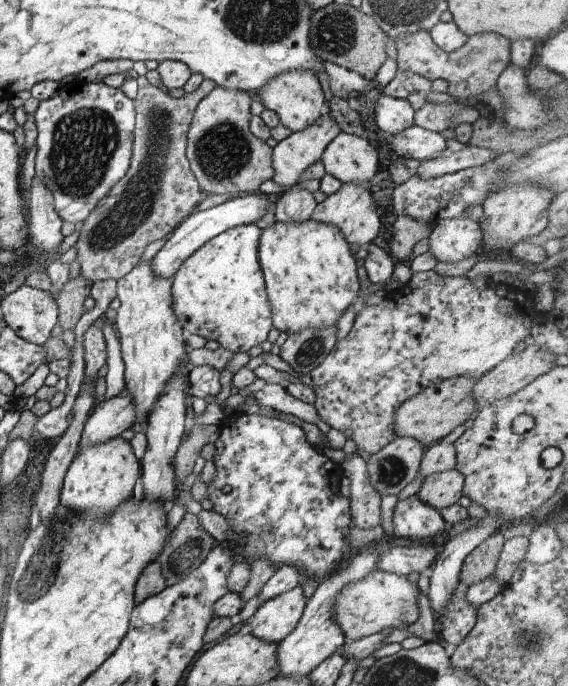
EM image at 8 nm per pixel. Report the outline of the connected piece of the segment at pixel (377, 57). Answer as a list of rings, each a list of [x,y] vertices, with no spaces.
[[[334,2],[313,12],[309,33],[310,48],[319,59],[357,72],[366,80],[375,80],[376,72],[386,62],[387,34],[378,26],[374,17],[349,3]]]

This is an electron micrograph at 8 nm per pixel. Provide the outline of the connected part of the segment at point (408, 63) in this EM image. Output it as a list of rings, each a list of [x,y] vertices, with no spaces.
[[[428,31],[400,34],[395,39],[397,50],[397,65],[399,70],[410,70],[431,81],[442,79],[450,84],[450,94],[458,103],[464,103],[471,97],[479,97],[482,93],[496,88],[496,83],[502,71],[511,64],[511,41],[501,34],[492,31],[481,32],[467,37],[464,46],[452,52],[442,50]]]

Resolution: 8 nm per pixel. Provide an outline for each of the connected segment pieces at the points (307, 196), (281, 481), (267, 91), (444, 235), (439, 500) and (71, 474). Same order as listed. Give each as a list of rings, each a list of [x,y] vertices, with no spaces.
[[[296,184],[278,195],[275,220],[278,222],[306,222],[312,218],[316,205],[312,192]]]
[[[232,412],[219,429],[221,433],[215,442],[217,451],[213,460],[216,477],[207,489],[213,510],[232,525],[226,541],[237,549],[238,559],[268,560],[278,569],[290,564],[302,572],[305,580],[322,580],[331,574],[352,554],[346,542],[352,523],[350,499],[340,493],[340,464],[317,451],[300,427],[277,417]]]
[[[288,70],[284,74],[278,74],[272,80],[268,80],[268,84],[256,92],[256,95],[256,99],[264,104],[266,109],[276,112],[281,124],[293,133],[308,128],[326,111],[324,92],[317,74],[312,70]]]
[[[469,215],[440,219],[429,236],[429,252],[438,262],[458,262],[481,253],[482,230]]]
[[[456,468],[431,474],[424,479],[417,496],[424,504],[444,510],[462,498],[464,481]]]
[[[120,436],[98,446],[77,450],[63,480],[60,502],[68,508],[90,514],[92,518],[110,518],[122,502],[132,497],[134,484],[141,475],[141,462],[136,459],[130,441]]]

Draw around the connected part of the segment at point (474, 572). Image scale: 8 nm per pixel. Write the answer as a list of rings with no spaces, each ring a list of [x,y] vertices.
[[[499,533],[491,534],[483,540],[464,559],[459,580],[464,584],[473,585],[491,577],[496,570],[504,543],[504,535]]]

